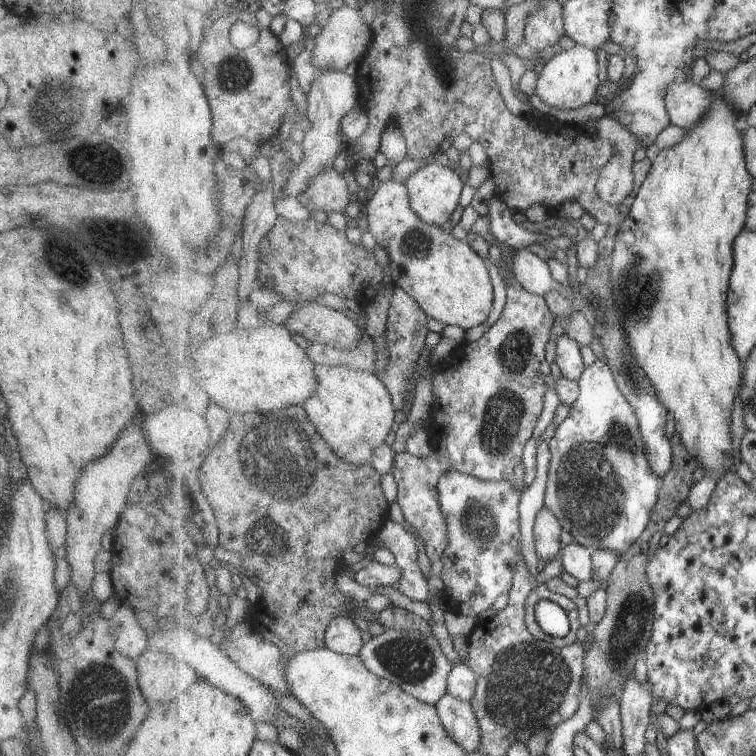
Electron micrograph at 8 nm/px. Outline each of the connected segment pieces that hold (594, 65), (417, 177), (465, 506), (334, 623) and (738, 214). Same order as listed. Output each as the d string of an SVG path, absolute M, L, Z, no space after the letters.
M575 44L573 48L551 58L540 72L536 95L549 106L565 110L577 110L594 102L597 90L603 82L599 78L599 60L594 49Z
M425 161L411 176L402 180L410 192L411 208L430 225L447 227L453 212L459 206L459 198L463 192L463 179L451 167Z
M452 470L440 478L437 493L439 504L441 504L448 522L450 536L448 547L442 554L443 566L439 574L444 586L450 590L443 592L441 600L449 610L453 610L453 613L477 617L481 612L489 610L501 594L509 594L514 585L514 576L518 571L518 564L522 560L519 551L519 540L521 540L519 500L521 500L521 491L513 486L511 480L484 481L473 475Z
M345 616L335 617L331 621L331 626L327 629L328 649L346 655L359 655L363 645L361 630L353 619Z
M715 94L712 108L709 112L689 131L686 137L674 147L659 150L653 160L653 166L647 180L644 180L635 202L633 203L629 216L622 223L615 234L616 247L611 256L610 282L615 288L614 299L618 305L618 311L622 317L620 327L626 330L626 339L631 347L632 353L638 365L647 373L650 378L652 390L659 396L661 404L665 404L673 414L675 414L675 432L682 436L683 442L690 450L693 457L702 463L707 474L720 474L723 478L731 470L735 471L735 460L733 460L733 438L731 435L731 412L735 404L735 396L740 394L742 388L742 373L739 353L735 350L730 329L730 316L728 313L728 292L730 291L730 276L734 271L733 242L735 242L746 228L748 208L750 207L750 194L753 192L752 184L754 176L750 173L746 163L745 136L744 132L735 128L735 122L740 116L740 112L734 109L734 105L723 97L722 94Z

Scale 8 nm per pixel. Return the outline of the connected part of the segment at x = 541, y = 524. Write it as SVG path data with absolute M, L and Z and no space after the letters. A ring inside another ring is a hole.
M543 506L536 515L533 535L535 537L535 549L540 559L553 559L561 552L562 524L555 513Z

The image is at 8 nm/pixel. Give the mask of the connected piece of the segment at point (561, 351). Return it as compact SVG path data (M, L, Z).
M566 332L563 334L557 342L555 361L560 367L563 377L578 382L586 369L583 354L581 354L581 348L579 348L581 345Z

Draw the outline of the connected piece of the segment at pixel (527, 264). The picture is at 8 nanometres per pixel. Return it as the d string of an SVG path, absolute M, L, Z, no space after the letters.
M528 248L518 249L512 266L514 275L530 293L545 297L548 292L563 290L564 285L555 281L549 264Z

